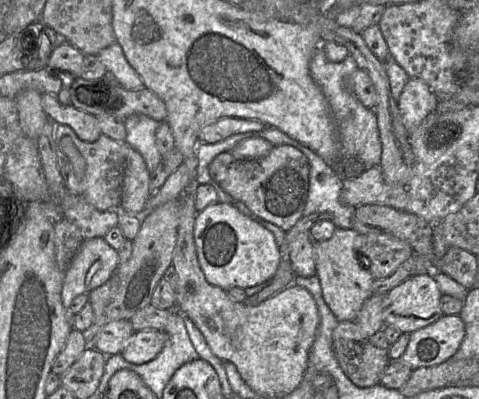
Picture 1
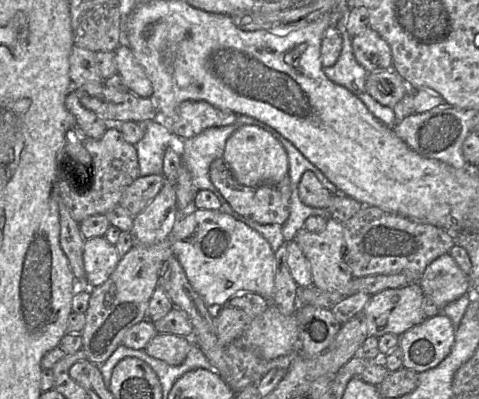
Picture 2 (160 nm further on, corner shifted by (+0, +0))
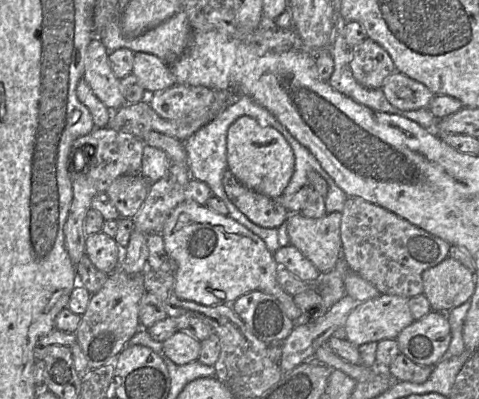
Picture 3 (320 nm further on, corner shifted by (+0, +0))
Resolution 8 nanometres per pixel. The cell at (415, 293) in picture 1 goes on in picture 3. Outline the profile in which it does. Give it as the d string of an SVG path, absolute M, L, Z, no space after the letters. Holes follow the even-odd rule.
M379 294L356 305L341 333L346 340L359 347L370 342L396 339L413 322L408 298Z

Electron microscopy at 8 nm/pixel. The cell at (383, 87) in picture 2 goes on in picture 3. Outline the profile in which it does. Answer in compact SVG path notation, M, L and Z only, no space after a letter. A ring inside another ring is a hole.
M400 72L388 76L381 90L388 102L401 111L428 108L434 98L434 94L424 84Z

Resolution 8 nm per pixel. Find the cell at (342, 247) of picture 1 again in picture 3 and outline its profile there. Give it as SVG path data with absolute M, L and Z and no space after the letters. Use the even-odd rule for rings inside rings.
M289 213L287 231L295 246L321 274L332 271L342 259L340 238L341 213L322 218L307 218L302 213Z

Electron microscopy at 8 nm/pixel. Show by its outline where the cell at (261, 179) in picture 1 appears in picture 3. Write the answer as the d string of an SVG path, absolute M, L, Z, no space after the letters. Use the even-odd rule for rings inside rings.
M229 170L223 174L222 183L229 200L254 224L267 229L278 229L287 221L289 212L281 204L248 189Z

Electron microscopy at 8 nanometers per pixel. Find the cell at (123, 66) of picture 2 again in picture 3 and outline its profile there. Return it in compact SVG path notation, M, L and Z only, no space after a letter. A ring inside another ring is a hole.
M134 53L132 74L146 91L146 98L176 83L170 64L150 53Z

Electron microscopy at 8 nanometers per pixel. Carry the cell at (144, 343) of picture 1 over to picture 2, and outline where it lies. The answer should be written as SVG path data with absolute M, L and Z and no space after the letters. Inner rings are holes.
M157 334L145 347L151 357L160 359L171 366L181 365L191 348L191 338L172 334Z

